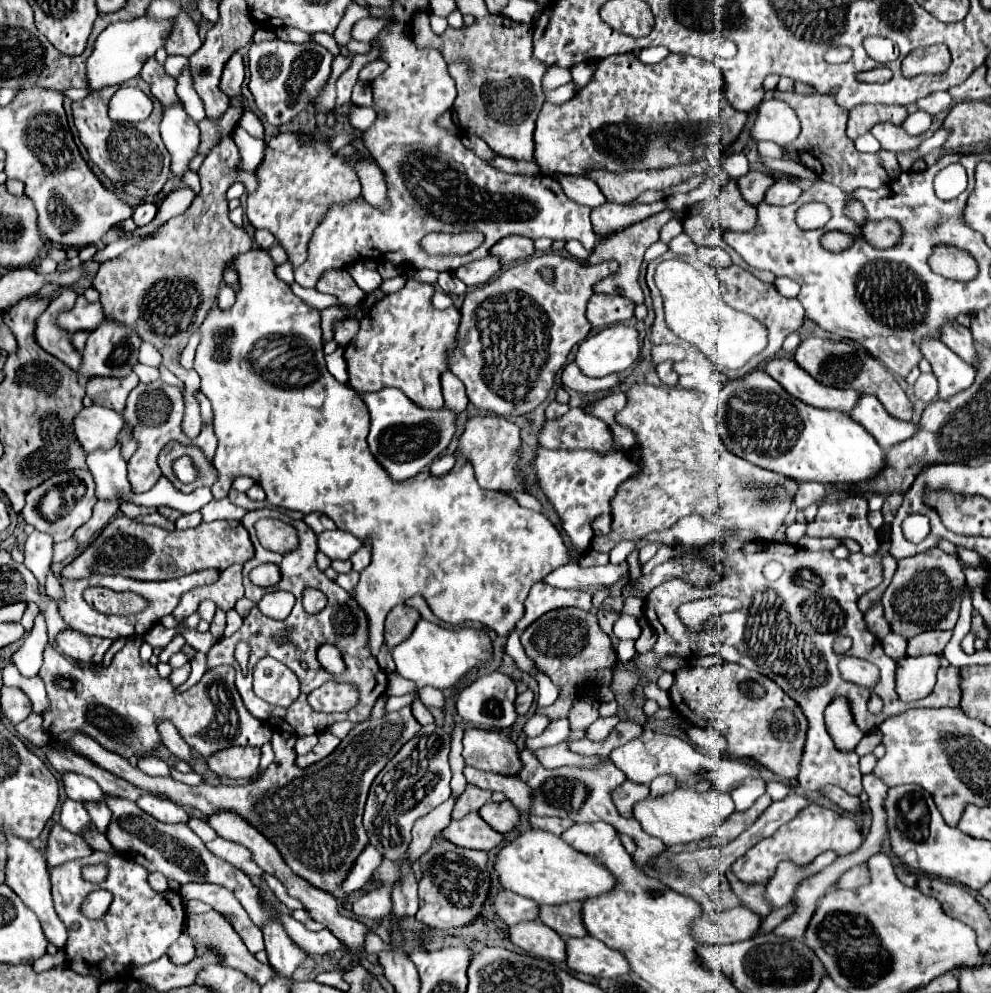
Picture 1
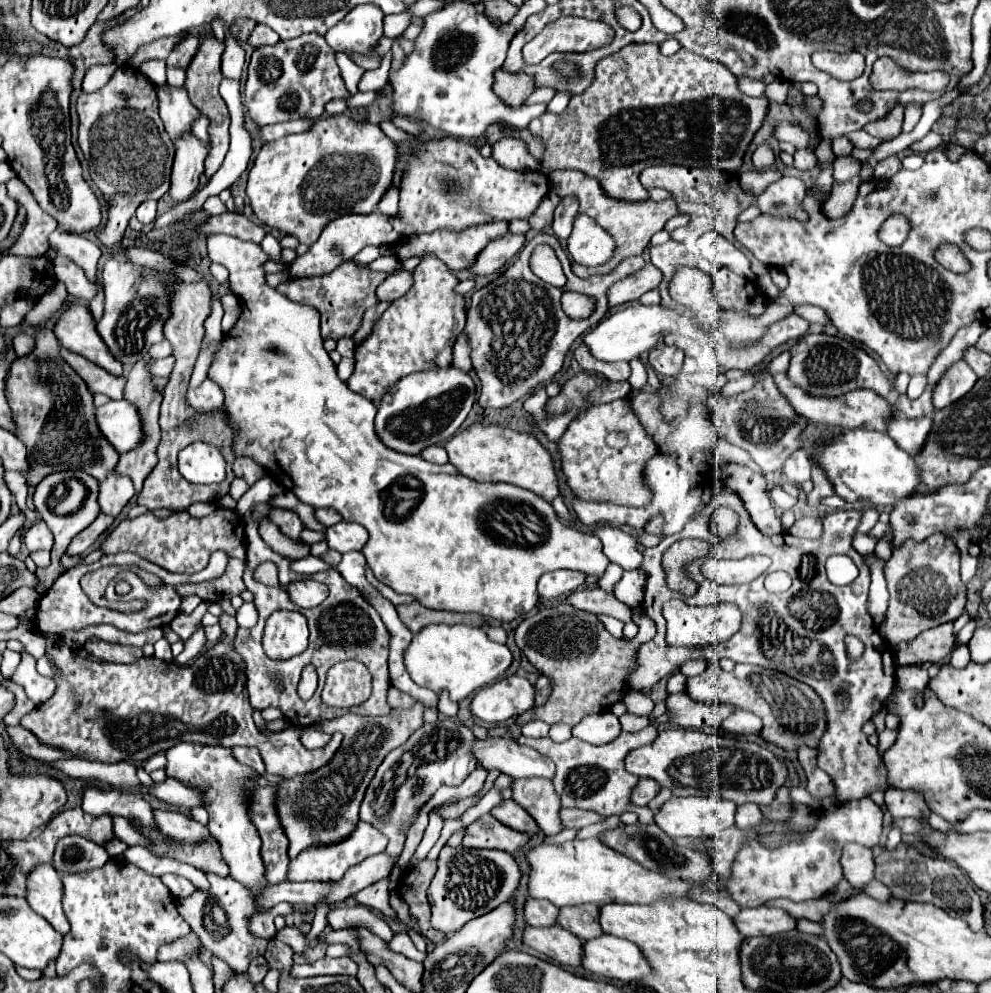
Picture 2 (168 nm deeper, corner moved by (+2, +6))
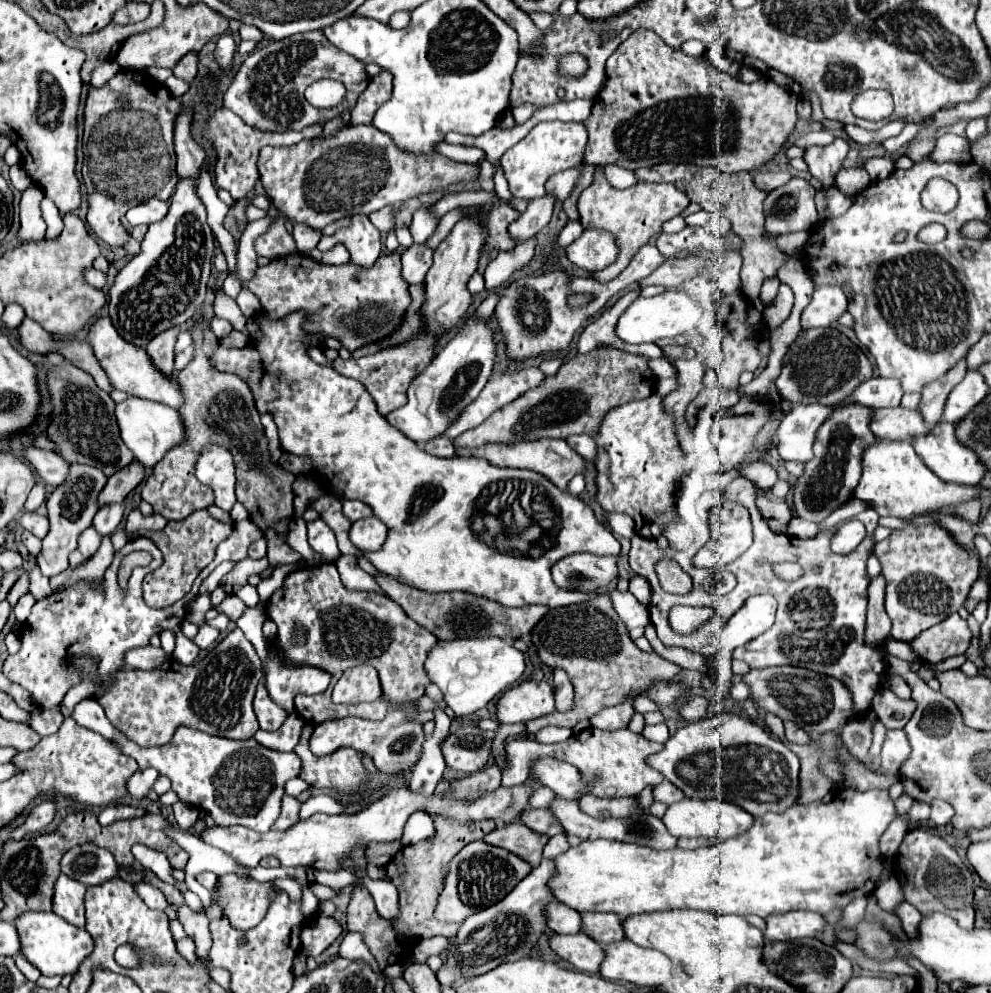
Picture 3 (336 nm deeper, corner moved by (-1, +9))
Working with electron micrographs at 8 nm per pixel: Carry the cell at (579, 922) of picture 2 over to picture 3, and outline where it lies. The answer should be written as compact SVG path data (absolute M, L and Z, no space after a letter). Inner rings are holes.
M586 912L582 914L582 932L588 934L592 940L596 940L602 946L620 942L626 938L622 930L622 918L618 914Z

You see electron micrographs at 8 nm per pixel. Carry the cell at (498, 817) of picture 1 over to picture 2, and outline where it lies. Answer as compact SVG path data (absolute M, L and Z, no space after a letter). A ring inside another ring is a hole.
M505 799L497 807L493 807L491 815L497 821L501 821L503 825L507 825L507 827L511 827L515 831L523 831L527 835L533 835L539 829L537 823L535 823L535 819L521 805L517 805L513 799Z

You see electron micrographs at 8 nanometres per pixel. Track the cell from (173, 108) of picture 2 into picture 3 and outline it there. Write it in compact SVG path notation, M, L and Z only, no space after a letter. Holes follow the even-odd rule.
M182 106L182 112L176 120L174 130L174 144L178 154L178 176L194 180L194 186L198 186L202 162L204 162L204 150L192 140L190 136L190 122L192 122L192 110Z

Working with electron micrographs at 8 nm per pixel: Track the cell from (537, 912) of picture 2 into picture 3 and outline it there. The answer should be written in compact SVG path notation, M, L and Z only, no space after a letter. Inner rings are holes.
M552 902L550 906L546 906L546 918L548 918L548 926L556 934L578 934L582 930L580 912L572 910L562 902Z

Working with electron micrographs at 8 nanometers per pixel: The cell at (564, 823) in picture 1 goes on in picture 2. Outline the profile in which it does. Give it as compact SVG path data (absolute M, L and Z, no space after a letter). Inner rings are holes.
M561 809L559 817L561 817L563 827L575 827L575 829L601 821L601 815L597 815L593 811L585 811L585 809Z

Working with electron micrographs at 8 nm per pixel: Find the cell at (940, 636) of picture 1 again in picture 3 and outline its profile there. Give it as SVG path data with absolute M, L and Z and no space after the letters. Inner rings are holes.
M952 614L950 618L946 618L946 622L940 622L938 626L924 630L910 644L918 650L922 662L936 664L950 656L964 654L970 646L970 640L972 632L966 620L962 620L958 614Z

